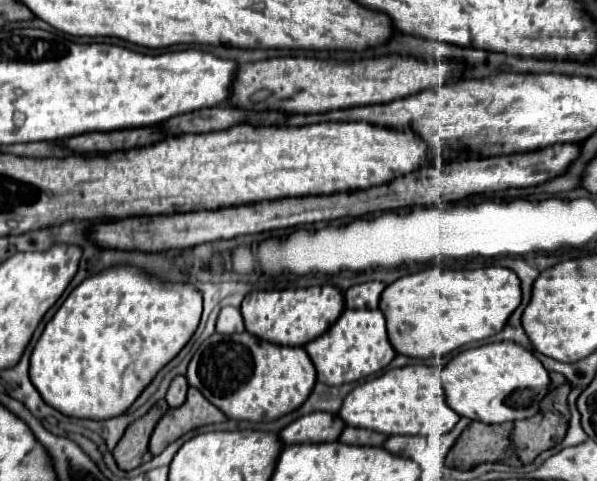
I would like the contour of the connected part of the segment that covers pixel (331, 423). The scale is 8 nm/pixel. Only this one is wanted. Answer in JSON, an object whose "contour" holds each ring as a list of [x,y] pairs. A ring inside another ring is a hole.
{"contour":[[[309,413],[295,419],[291,425],[279,431],[279,437],[285,445],[291,443],[323,443],[337,441],[339,433],[345,425],[341,425],[341,417],[333,413]]]}

